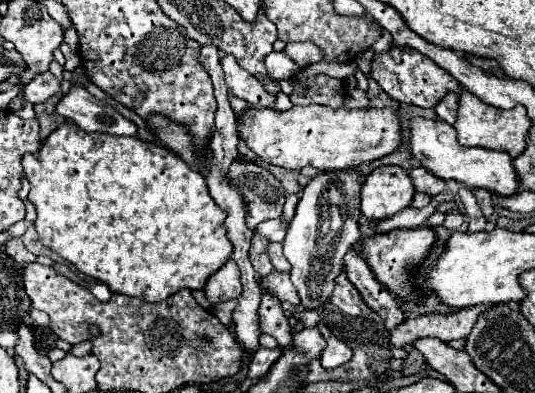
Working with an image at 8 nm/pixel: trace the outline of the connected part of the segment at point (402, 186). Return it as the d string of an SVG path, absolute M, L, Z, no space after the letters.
M380 166L368 174L362 186L360 212L372 220L384 220L410 206L414 186L400 166Z

